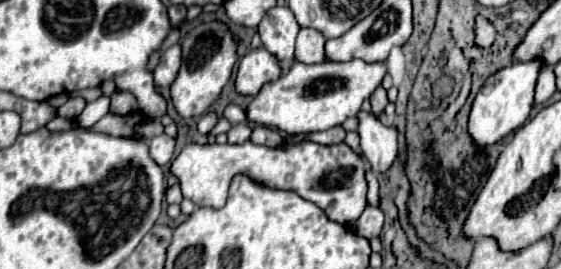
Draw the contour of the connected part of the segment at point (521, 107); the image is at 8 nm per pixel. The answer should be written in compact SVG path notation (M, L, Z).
M538 59L530 63L514 63L488 77L488 81L482 85L482 89L476 95L468 117L468 133L474 145L480 147L494 145L502 141L508 133L516 131L528 119L534 103L534 87L536 87L540 67L542 63Z

